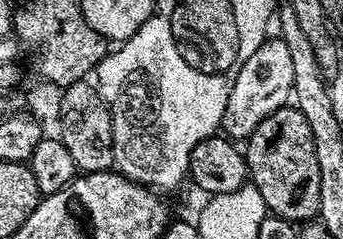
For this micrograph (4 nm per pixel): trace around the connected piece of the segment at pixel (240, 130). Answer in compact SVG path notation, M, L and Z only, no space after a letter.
M279 37L268 38L247 62L243 63L243 68L231 87L231 94L228 95L227 107L224 108L221 120L222 130L226 136L235 141L246 140L267 115L288 104L293 83L293 61L286 43Z

